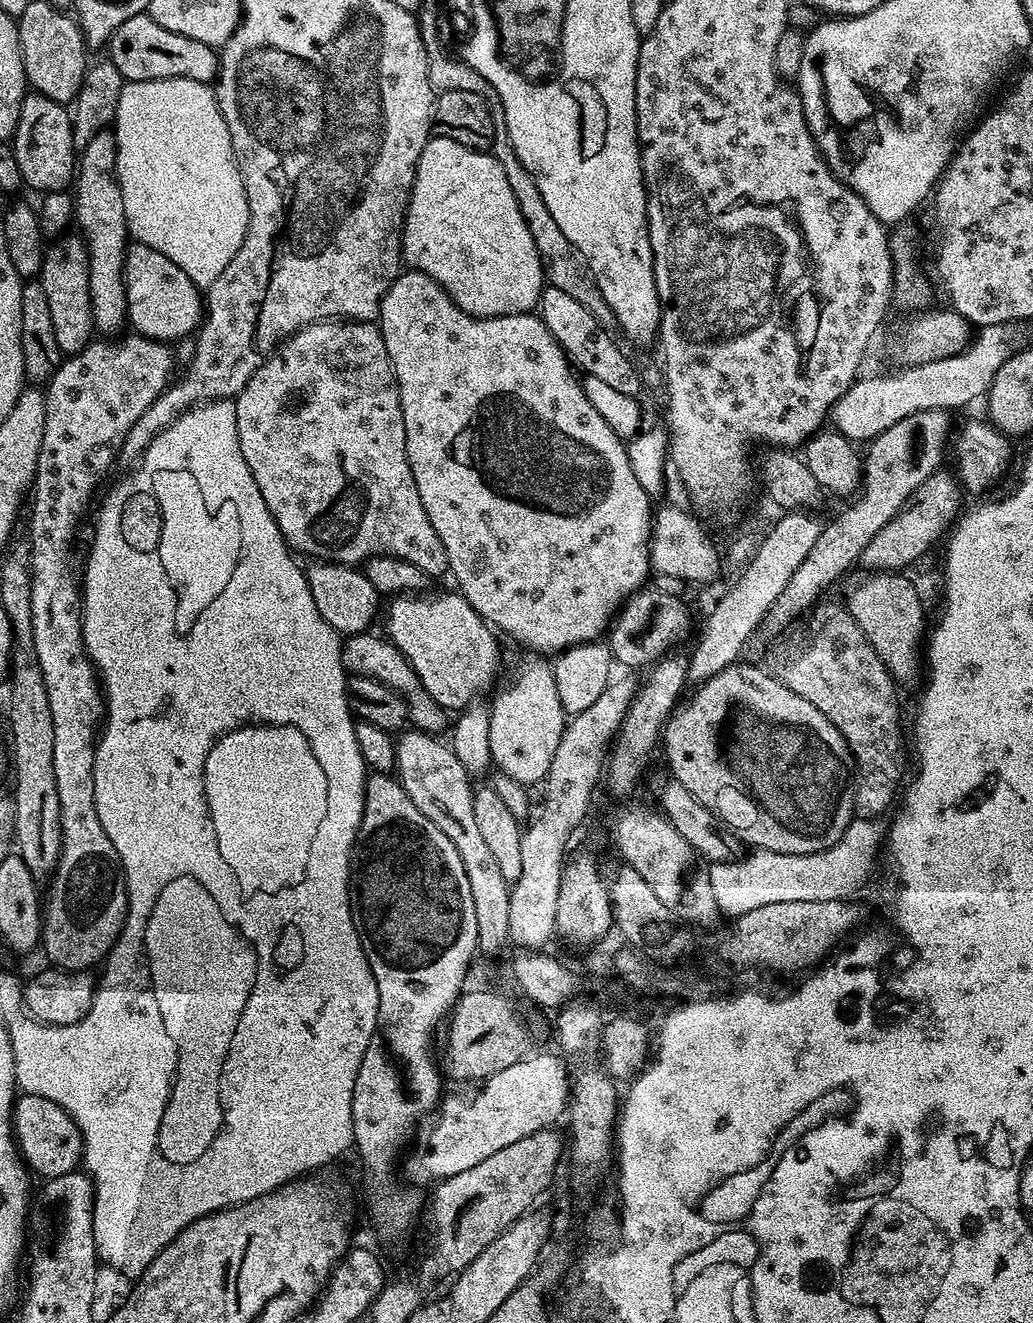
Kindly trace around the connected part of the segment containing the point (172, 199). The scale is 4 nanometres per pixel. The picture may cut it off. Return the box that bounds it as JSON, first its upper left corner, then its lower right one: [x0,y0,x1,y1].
[114,78,248,290]

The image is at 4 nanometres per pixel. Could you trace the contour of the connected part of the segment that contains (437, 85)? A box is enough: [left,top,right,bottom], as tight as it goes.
[422,21,616,327]

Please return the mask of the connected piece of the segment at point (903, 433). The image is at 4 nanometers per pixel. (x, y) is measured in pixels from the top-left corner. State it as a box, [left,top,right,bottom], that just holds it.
[746,410,949,656]

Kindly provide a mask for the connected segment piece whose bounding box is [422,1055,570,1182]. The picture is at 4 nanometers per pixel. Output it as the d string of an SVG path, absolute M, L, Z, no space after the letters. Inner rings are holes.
M536 1056L525 1058L512 1066L489 1077L479 1089L484 1096L476 1092L480 1100L476 1099L476 1104L472 1108L464 1108L464 1104L448 1104L448 1112L444 1112L444 1120L439 1120L440 1128L436 1128L430 1133L432 1139L432 1152L422 1162L422 1172L426 1177L433 1176L433 1181L440 1182L447 1176L462 1174L462 1170L468 1166L478 1166L480 1160L491 1160L498 1150L506 1150L514 1142L522 1142L526 1138L524 1132L529 1136L534 1134L532 1128L537 1132L551 1129L556 1121L565 1115L570 1101L570 1075L564 1069L564 1064L556 1056Z

